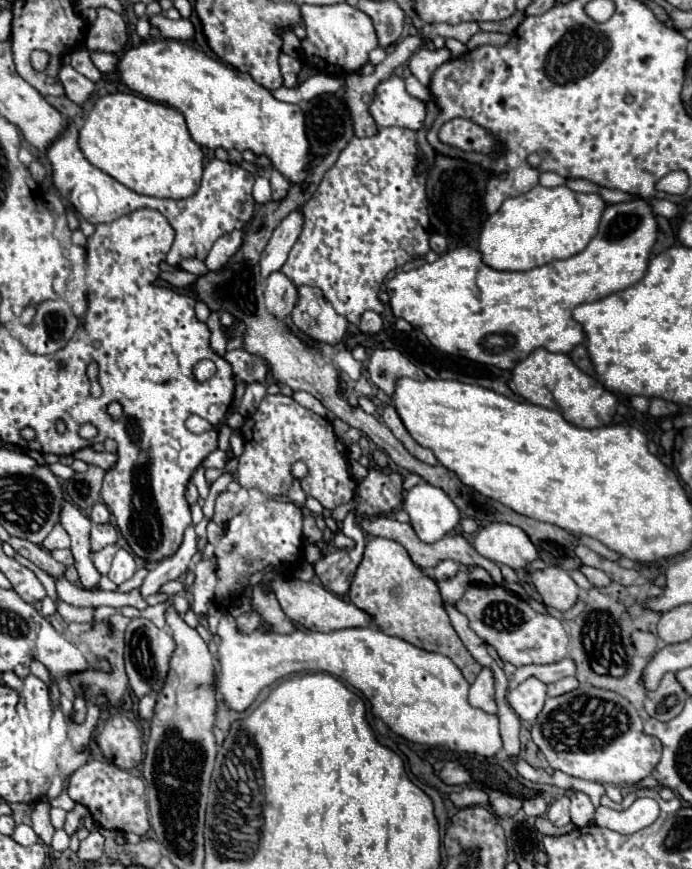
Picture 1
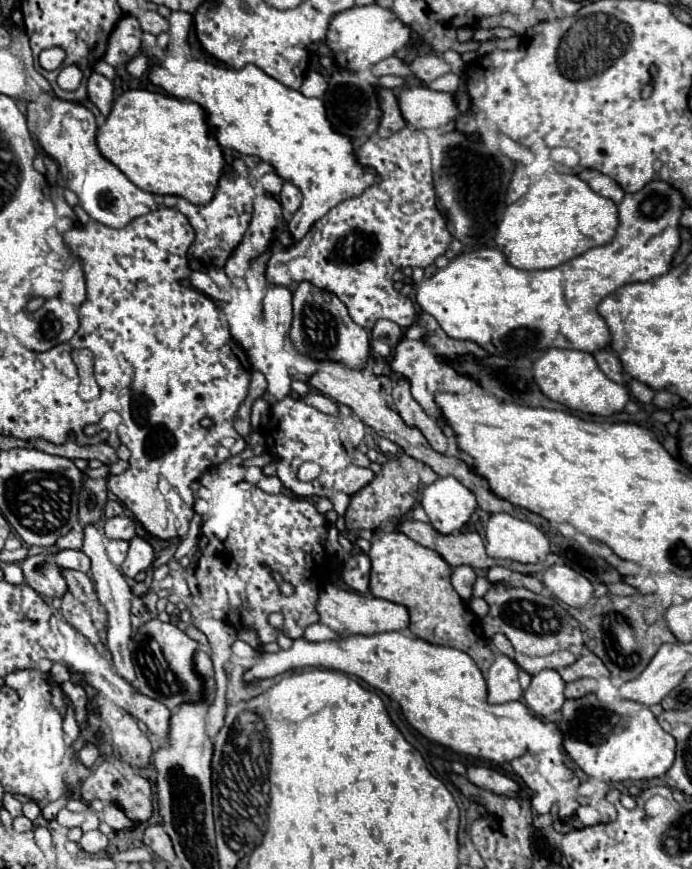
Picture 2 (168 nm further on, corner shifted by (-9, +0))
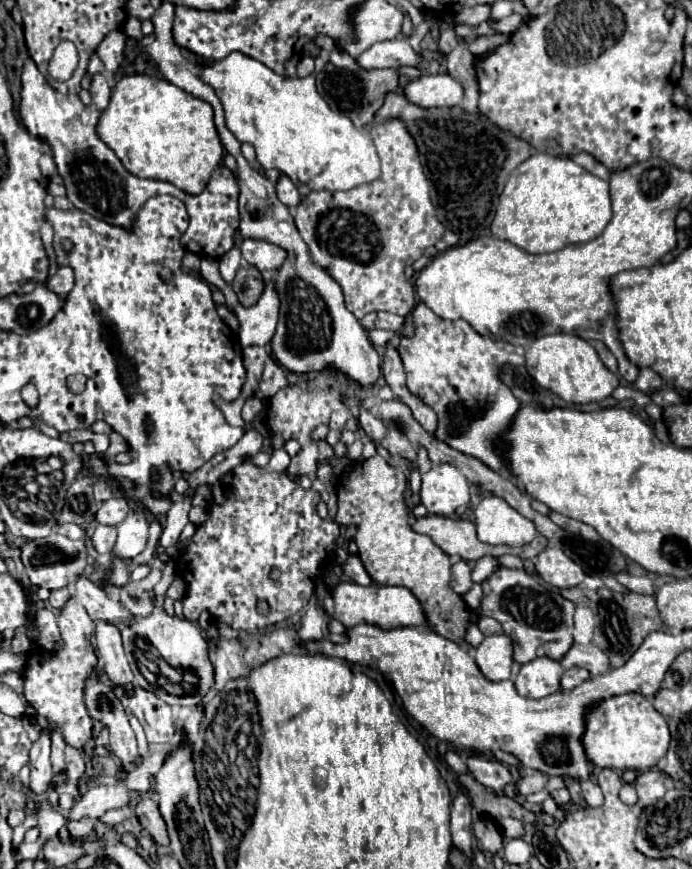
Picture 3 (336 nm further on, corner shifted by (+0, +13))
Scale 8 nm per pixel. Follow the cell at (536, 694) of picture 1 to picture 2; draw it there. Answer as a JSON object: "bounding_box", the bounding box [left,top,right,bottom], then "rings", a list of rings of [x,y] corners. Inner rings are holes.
{"bounding_box":[524,669,564,717],"rings":[[[544,669],[532,677],[530,687],[524,691],[524,703],[536,717],[550,717],[552,713],[558,713],[564,703],[564,681],[554,669]]]}

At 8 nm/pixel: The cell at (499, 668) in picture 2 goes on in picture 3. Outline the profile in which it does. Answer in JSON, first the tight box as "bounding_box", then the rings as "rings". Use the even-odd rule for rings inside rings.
{"bounding_box":[475,634,513,682],"rings":[[[491,634],[475,650],[475,662],[481,672],[499,682],[511,678],[513,666],[513,638],[507,634]]]}

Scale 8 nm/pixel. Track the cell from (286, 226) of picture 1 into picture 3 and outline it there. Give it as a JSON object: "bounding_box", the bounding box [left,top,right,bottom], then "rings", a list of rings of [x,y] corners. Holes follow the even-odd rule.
{"bounding_box":[201,52,381,190],"rings":[[[231,52],[225,60],[205,66],[201,72],[203,82],[215,88],[217,96],[225,108],[227,128],[235,134],[239,142],[247,142],[255,148],[257,162],[261,166],[273,166],[285,176],[313,176],[307,172],[307,166],[329,166],[329,190],[351,190],[363,184],[369,184],[381,176],[379,156],[365,128],[357,128],[347,116],[329,108],[323,96],[317,92],[315,76],[293,76],[281,78],[265,68],[261,62],[251,60],[239,52]]]}

